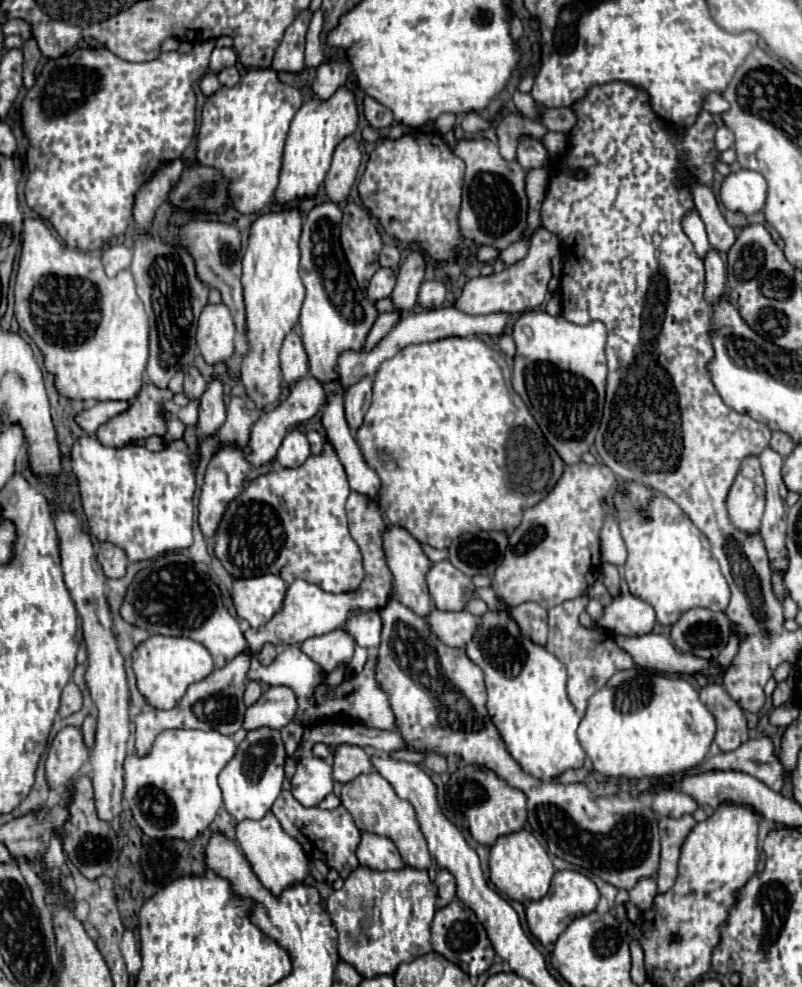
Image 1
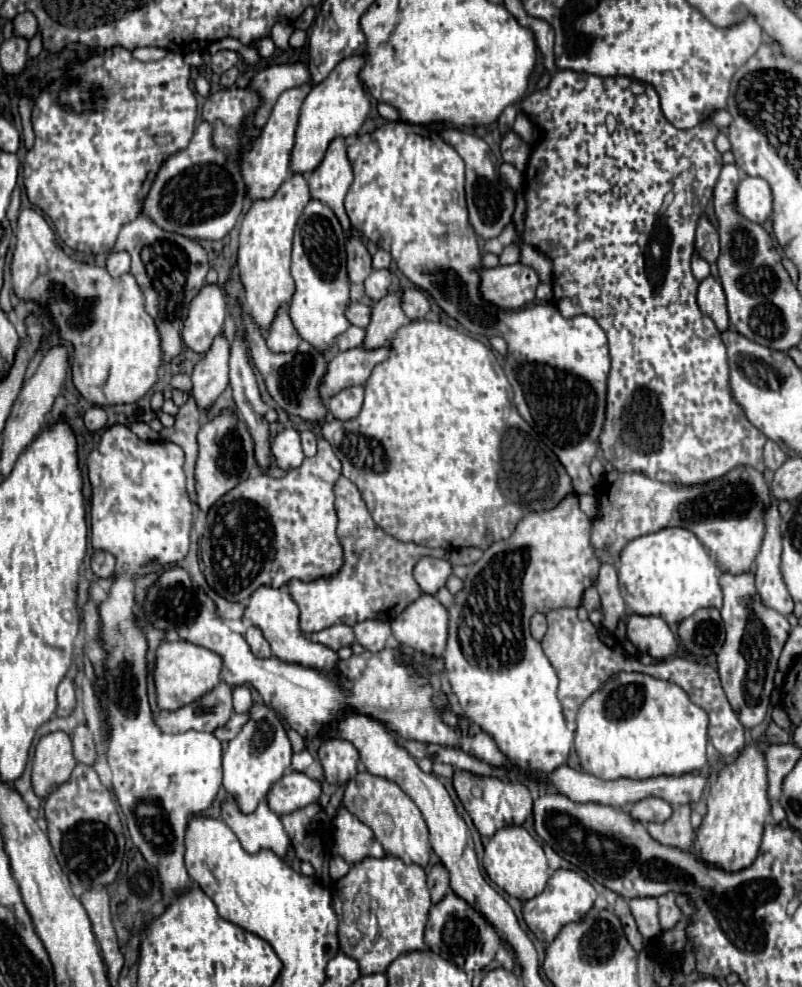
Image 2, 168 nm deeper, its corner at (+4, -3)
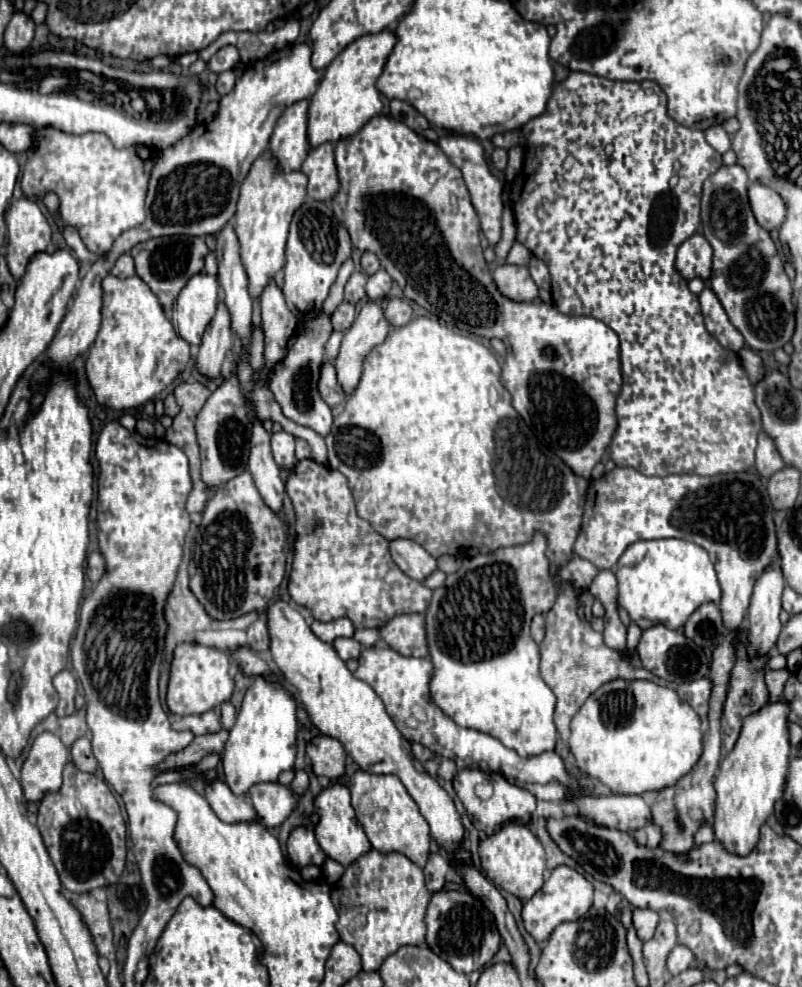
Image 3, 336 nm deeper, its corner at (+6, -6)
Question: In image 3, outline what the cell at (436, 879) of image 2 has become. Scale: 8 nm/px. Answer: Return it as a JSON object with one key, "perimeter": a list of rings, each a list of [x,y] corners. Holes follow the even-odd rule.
{"perimeter":[[[432,854],[428,858],[428,864],[424,866],[424,876],[426,876],[426,888],[432,894],[442,890],[446,876],[448,876],[448,870],[450,870],[450,862],[442,854]]]}

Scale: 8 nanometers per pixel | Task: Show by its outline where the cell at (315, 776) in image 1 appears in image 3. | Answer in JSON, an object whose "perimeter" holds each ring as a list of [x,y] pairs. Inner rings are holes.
{"perimeter":[[[280,782],[256,784],[248,792],[248,798],[258,812],[258,822],[266,828],[280,826],[300,802],[298,794],[290,786],[284,786]]]}

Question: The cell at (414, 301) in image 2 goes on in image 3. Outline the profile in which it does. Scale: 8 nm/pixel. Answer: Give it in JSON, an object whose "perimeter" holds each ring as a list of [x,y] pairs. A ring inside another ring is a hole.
{"perimeter":[[[390,298],[384,304],[384,312],[388,314],[388,320],[392,322],[394,328],[408,324],[412,320],[412,314],[414,314],[410,302],[404,300],[404,298]]]}

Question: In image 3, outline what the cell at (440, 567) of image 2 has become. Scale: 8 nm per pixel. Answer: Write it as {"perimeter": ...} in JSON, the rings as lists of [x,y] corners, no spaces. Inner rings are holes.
{"perimeter":[[[392,540],[390,542],[390,552],[392,552],[392,560],[398,564],[398,568],[418,580],[424,582],[434,570],[436,570],[436,558],[430,556],[420,544],[412,542],[412,540]]]}

